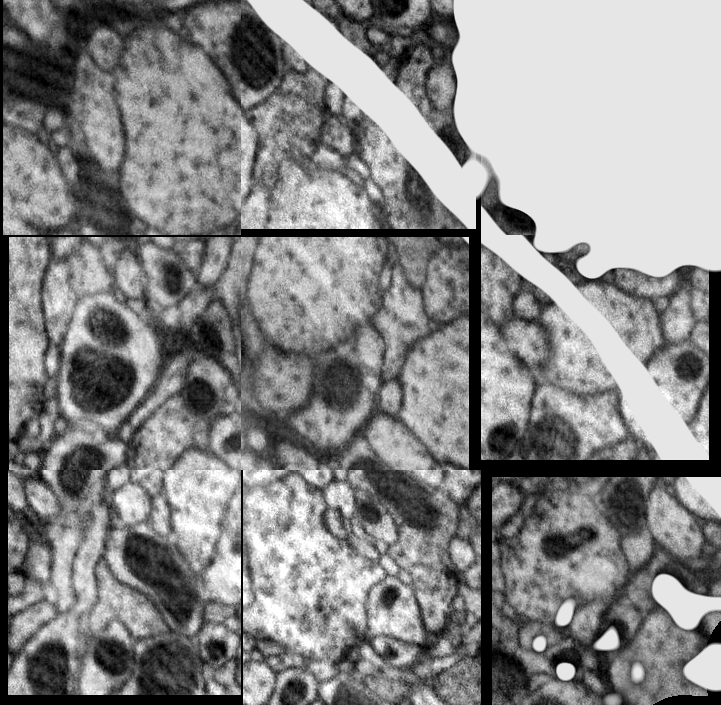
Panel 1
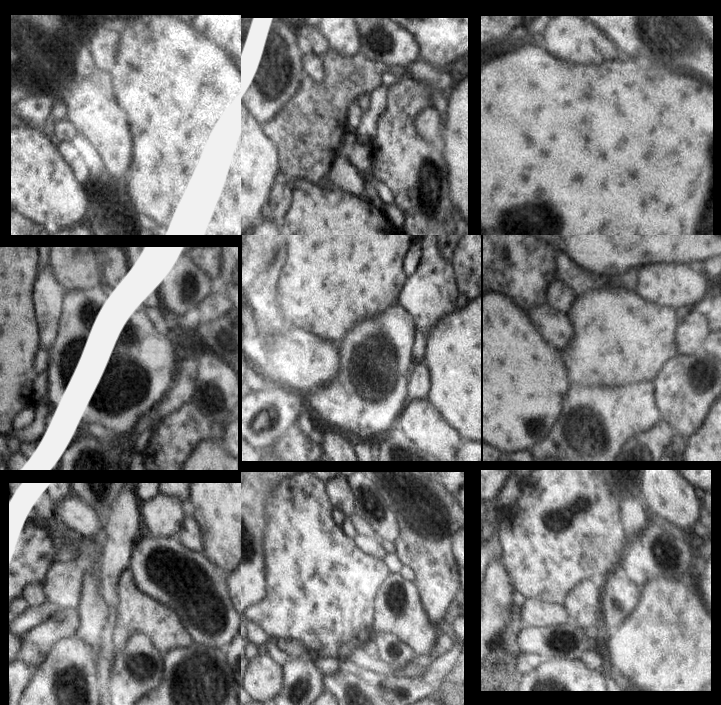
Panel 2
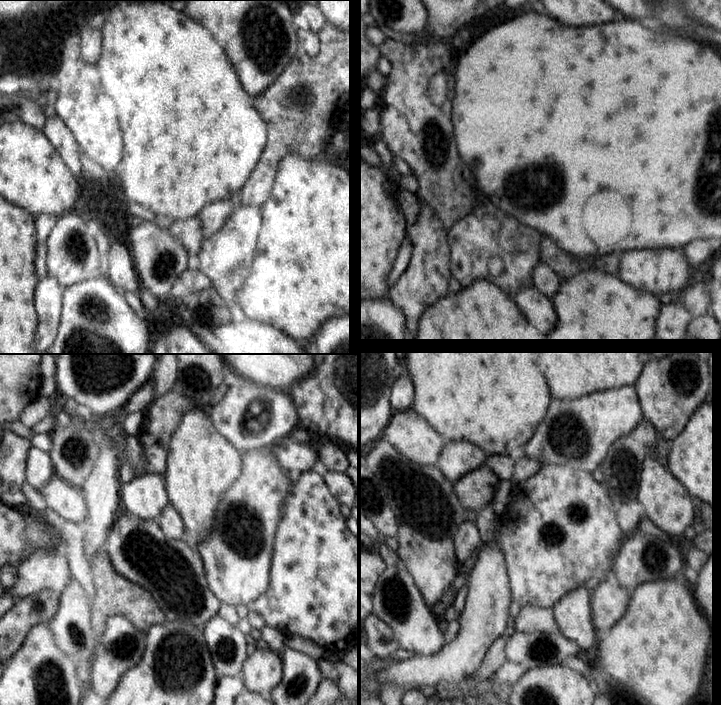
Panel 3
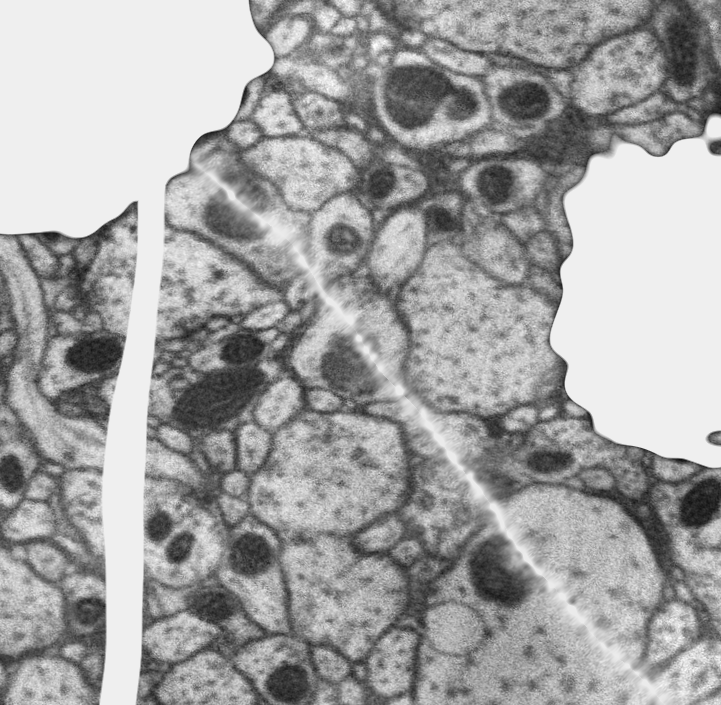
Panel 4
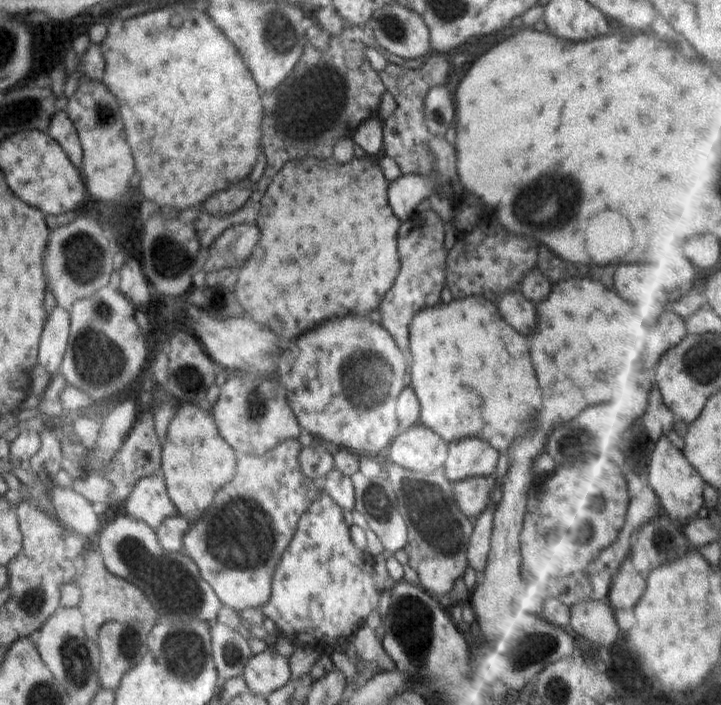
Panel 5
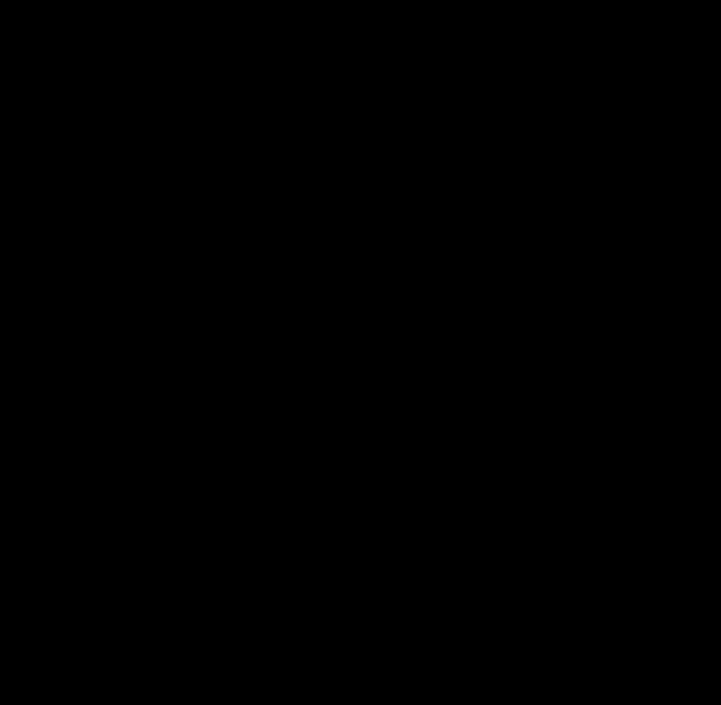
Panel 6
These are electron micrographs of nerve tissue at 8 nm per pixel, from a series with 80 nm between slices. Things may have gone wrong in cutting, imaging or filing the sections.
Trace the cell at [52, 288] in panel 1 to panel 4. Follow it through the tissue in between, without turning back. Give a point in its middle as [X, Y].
[474, 65]

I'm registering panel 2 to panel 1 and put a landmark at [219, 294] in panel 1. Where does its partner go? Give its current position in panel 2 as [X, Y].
[231, 307]

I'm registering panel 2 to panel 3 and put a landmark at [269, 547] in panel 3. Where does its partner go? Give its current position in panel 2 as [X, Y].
[268, 552]

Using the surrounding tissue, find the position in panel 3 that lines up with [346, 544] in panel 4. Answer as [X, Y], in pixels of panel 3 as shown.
[546, 330]

